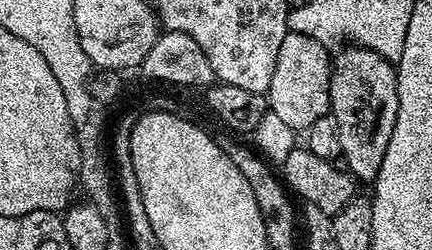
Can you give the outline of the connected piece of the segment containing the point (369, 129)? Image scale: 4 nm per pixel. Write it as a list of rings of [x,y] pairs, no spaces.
[[[346,47],[346,52],[336,53],[331,74],[331,113],[339,122],[340,141],[342,142],[343,164],[358,181],[372,182],[377,179],[379,166],[383,166],[383,154],[387,154],[387,146],[391,142],[391,134],[395,130],[397,111],[399,110],[399,86],[394,61],[383,58],[375,50]]]

